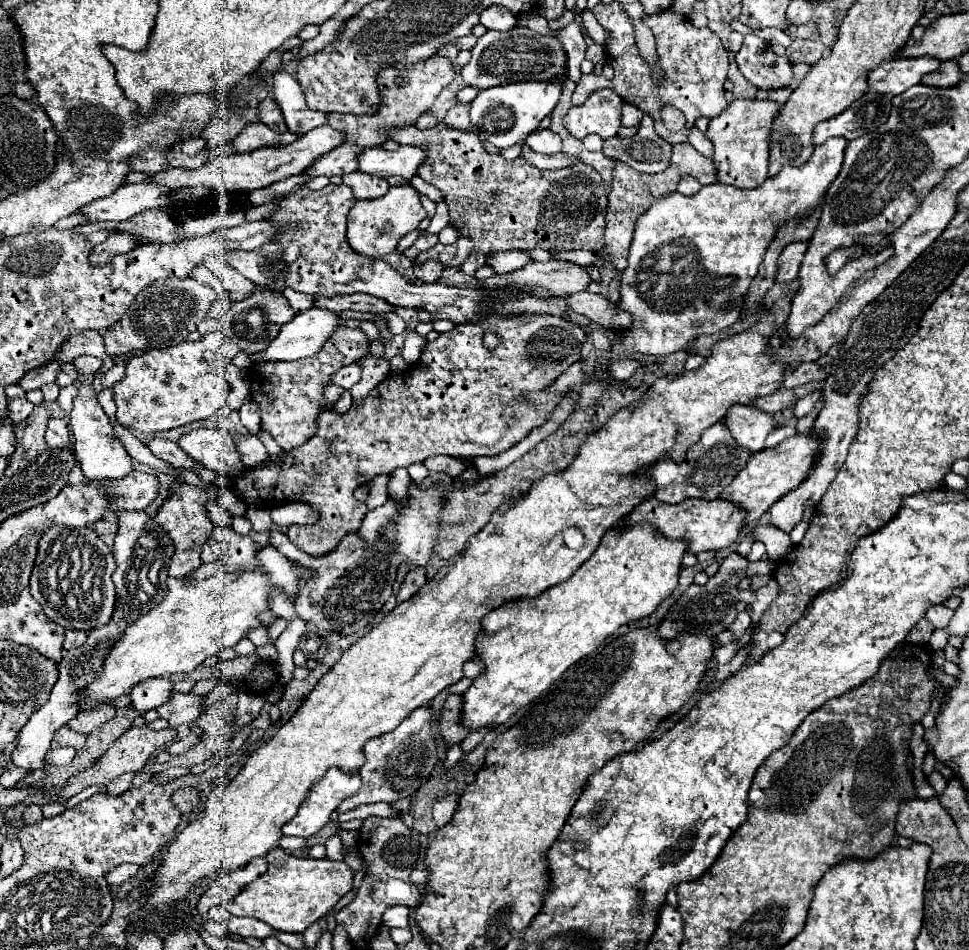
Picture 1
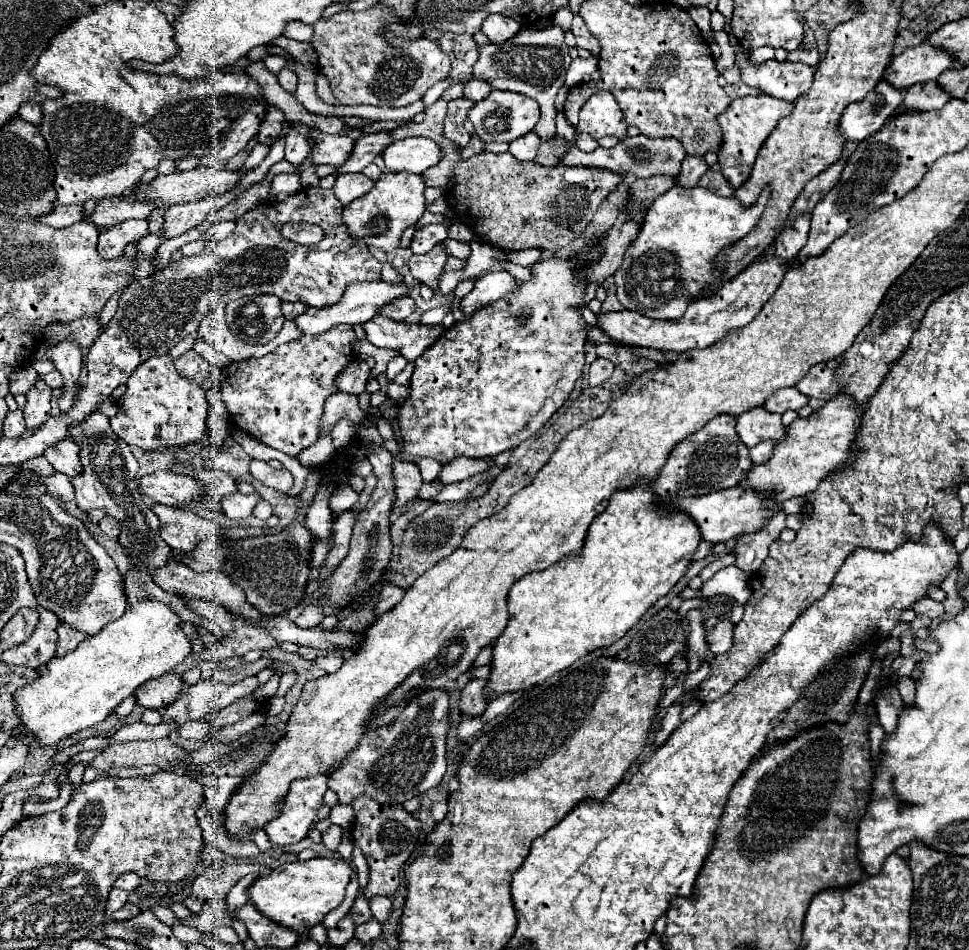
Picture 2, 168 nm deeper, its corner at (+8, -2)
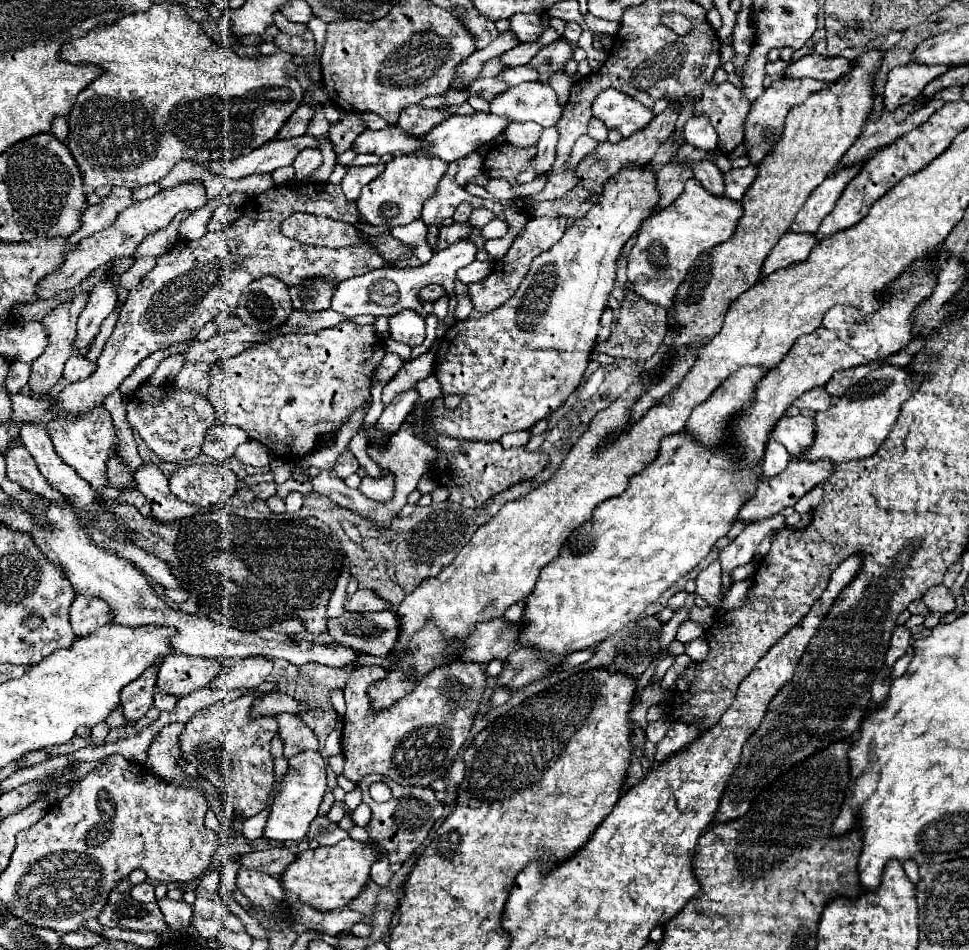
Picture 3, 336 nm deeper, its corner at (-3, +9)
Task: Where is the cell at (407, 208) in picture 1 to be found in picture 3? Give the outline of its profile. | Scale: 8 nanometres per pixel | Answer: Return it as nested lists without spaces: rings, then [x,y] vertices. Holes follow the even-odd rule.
[[[417,152],[395,156],[389,164],[385,164],[383,174],[361,190],[361,196],[357,200],[359,216],[373,226],[379,224],[401,226],[421,218],[421,208],[425,200],[433,196],[435,186],[445,174],[445,170],[447,162],[437,160],[437,156],[417,156]]]

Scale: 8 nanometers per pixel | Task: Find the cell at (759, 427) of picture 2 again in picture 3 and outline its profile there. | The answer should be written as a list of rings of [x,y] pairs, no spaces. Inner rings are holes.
[[[783,416],[771,432],[771,438],[781,442],[791,456],[801,456],[801,452],[813,444],[813,416]]]

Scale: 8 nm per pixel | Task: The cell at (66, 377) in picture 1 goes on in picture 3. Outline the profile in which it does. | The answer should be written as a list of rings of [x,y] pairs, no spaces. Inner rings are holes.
[[[73,354],[73,356],[65,362],[63,378],[65,378],[67,382],[77,382],[77,380],[83,380],[85,376],[91,376],[95,370],[97,370],[97,364],[91,362],[87,356]]]

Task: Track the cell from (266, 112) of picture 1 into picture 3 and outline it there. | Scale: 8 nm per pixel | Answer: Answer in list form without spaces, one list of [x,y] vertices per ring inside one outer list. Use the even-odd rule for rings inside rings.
[[[301,104],[301,106],[293,112],[293,116],[287,120],[287,124],[279,130],[277,138],[287,140],[287,138],[295,138],[295,136],[305,134],[311,118],[313,118],[313,108],[307,106],[307,104]]]

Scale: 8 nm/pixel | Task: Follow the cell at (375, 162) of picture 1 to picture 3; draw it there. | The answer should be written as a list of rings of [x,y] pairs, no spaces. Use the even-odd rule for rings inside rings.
[[[473,112],[473,114],[455,114],[449,120],[445,120],[443,124],[439,124],[437,128],[433,128],[429,134],[423,136],[425,146],[421,148],[421,152],[429,154],[429,156],[437,156],[445,162],[453,162],[459,160],[463,156],[467,156],[469,152],[475,152],[479,146],[491,142],[493,138],[497,138],[501,132],[505,132],[509,120],[507,116],[497,116],[493,112]]]

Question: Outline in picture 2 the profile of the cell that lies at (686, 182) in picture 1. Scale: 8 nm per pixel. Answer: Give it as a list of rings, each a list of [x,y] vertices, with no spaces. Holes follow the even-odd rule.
[[[686,155],[686,159],[682,161],[682,169],[680,173],[674,177],[674,183],[678,187],[696,187],[698,179],[704,175],[704,171],[708,169],[704,157],[690,157]]]

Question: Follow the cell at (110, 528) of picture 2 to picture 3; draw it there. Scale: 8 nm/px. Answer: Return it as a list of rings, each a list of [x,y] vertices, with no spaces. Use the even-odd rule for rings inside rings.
[[[129,488],[129,490],[125,490],[117,500],[119,500],[119,502],[125,502],[125,504],[133,504],[143,516],[151,516],[149,502],[145,500],[145,496],[141,496],[141,492],[139,492],[137,488]]]

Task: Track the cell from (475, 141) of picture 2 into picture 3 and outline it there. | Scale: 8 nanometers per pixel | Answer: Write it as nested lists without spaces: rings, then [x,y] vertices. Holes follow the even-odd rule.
[[[451,162],[445,178],[439,180],[437,184],[437,192],[425,202],[423,206],[423,222],[425,224],[435,224],[441,226],[441,222],[445,218],[451,218],[455,208],[463,201],[468,201],[473,209],[480,208],[482,199],[476,196],[467,194],[457,182],[455,182],[455,174],[457,174],[457,162]]]

